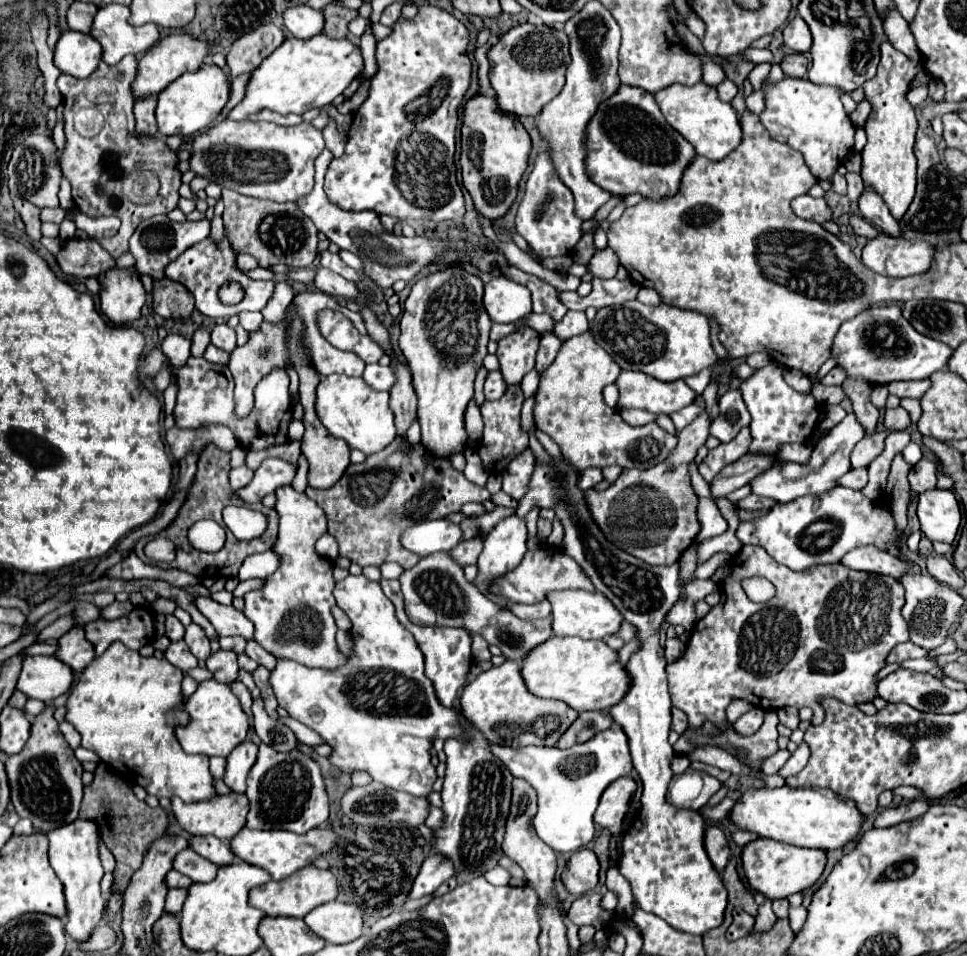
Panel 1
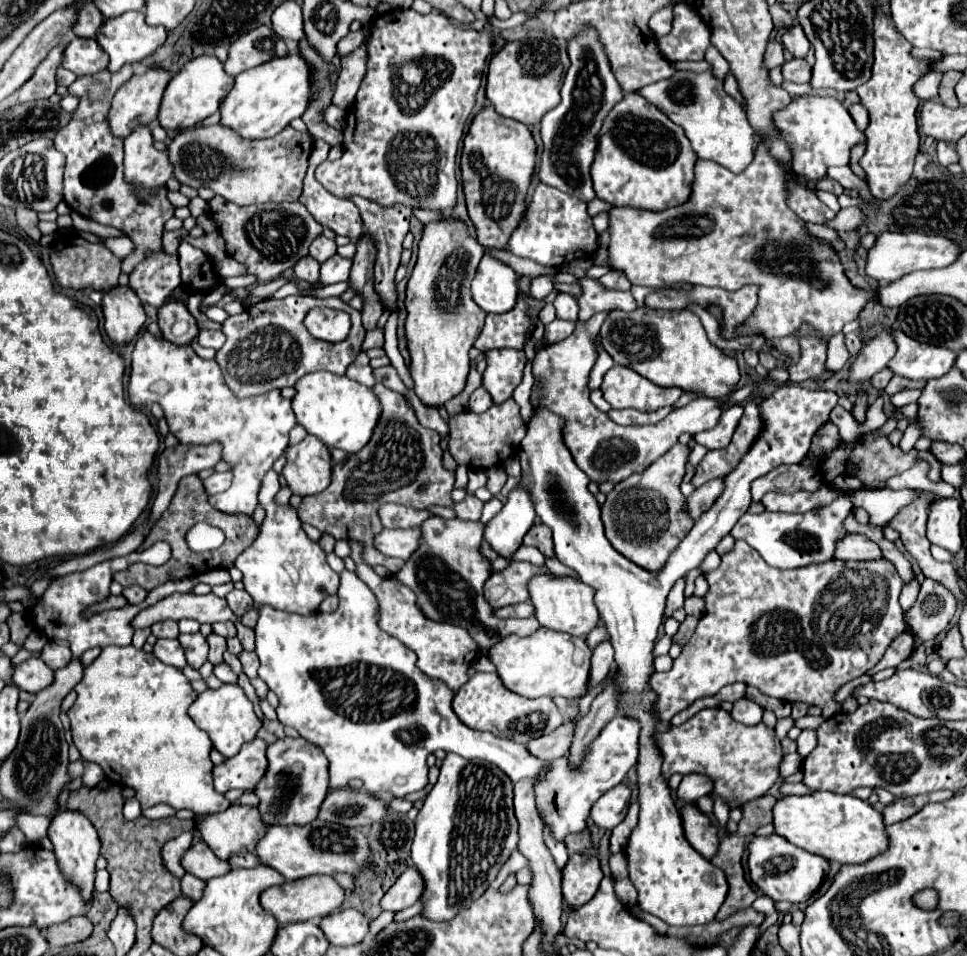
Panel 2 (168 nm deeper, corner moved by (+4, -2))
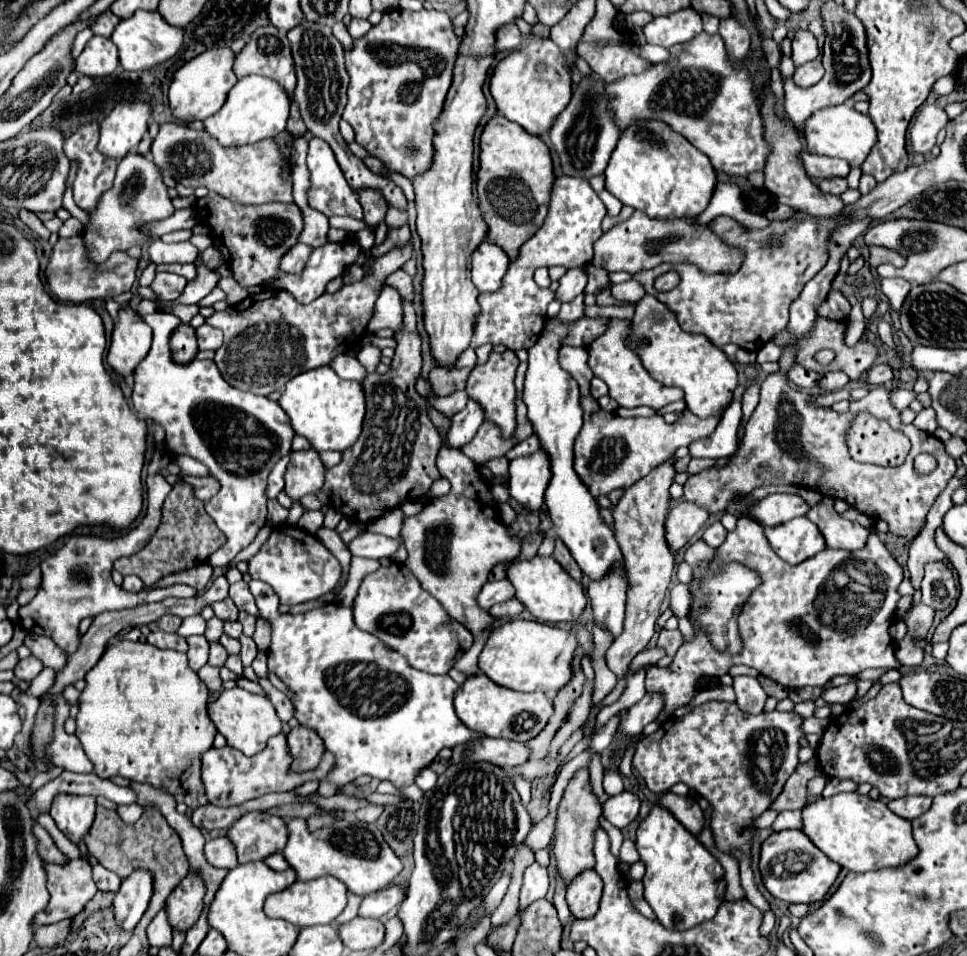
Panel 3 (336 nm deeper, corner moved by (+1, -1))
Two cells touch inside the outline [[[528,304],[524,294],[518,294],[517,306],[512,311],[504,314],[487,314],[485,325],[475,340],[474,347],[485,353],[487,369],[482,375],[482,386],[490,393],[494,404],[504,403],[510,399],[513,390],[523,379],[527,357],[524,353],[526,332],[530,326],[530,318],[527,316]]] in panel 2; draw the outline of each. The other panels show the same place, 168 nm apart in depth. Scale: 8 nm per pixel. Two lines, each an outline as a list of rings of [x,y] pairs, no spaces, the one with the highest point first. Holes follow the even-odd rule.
[[[518,294],[517,306],[504,314],[487,314],[485,325],[474,347],[483,352],[490,349],[512,348],[524,350],[526,332],[530,326],[528,304],[524,294]]]
[[[512,348],[490,349],[484,353],[487,369],[482,375],[482,386],[494,404],[504,403],[522,382],[527,357],[524,350]]]

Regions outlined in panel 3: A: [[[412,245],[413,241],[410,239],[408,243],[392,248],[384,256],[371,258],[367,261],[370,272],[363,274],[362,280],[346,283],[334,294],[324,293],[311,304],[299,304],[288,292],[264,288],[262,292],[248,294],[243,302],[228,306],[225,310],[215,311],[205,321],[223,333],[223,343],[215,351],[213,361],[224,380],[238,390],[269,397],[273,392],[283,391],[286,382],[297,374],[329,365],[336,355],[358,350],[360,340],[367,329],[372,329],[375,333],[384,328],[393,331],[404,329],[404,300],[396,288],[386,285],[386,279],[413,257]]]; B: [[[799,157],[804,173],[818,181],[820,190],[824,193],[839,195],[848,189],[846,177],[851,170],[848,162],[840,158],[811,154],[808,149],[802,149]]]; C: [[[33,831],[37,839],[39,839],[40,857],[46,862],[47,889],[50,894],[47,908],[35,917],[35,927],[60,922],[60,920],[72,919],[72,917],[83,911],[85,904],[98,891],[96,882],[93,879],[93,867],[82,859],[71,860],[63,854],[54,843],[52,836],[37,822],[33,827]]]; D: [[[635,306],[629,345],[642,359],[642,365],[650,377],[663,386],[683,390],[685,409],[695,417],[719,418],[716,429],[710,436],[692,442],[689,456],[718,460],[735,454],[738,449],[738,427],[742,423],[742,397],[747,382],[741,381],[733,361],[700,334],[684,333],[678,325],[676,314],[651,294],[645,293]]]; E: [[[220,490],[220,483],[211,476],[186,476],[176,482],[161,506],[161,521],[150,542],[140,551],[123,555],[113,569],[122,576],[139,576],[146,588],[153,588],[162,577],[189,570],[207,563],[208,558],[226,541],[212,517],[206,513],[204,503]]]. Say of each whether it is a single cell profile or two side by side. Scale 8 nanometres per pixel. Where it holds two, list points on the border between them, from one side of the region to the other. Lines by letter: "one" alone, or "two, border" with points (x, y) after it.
A: two, border (385, 284), (375, 300), (372, 314), (367, 321), (367, 328)
B: two, border (845, 178), (837, 176), (817, 180)
C: two, border (71, 860), (65, 865), (46, 862)
D: two, border (740, 380), (732, 392), (729, 404), (719, 419)
E: two, border (182, 480), (191, 487), (192, 495), (203, 503)

